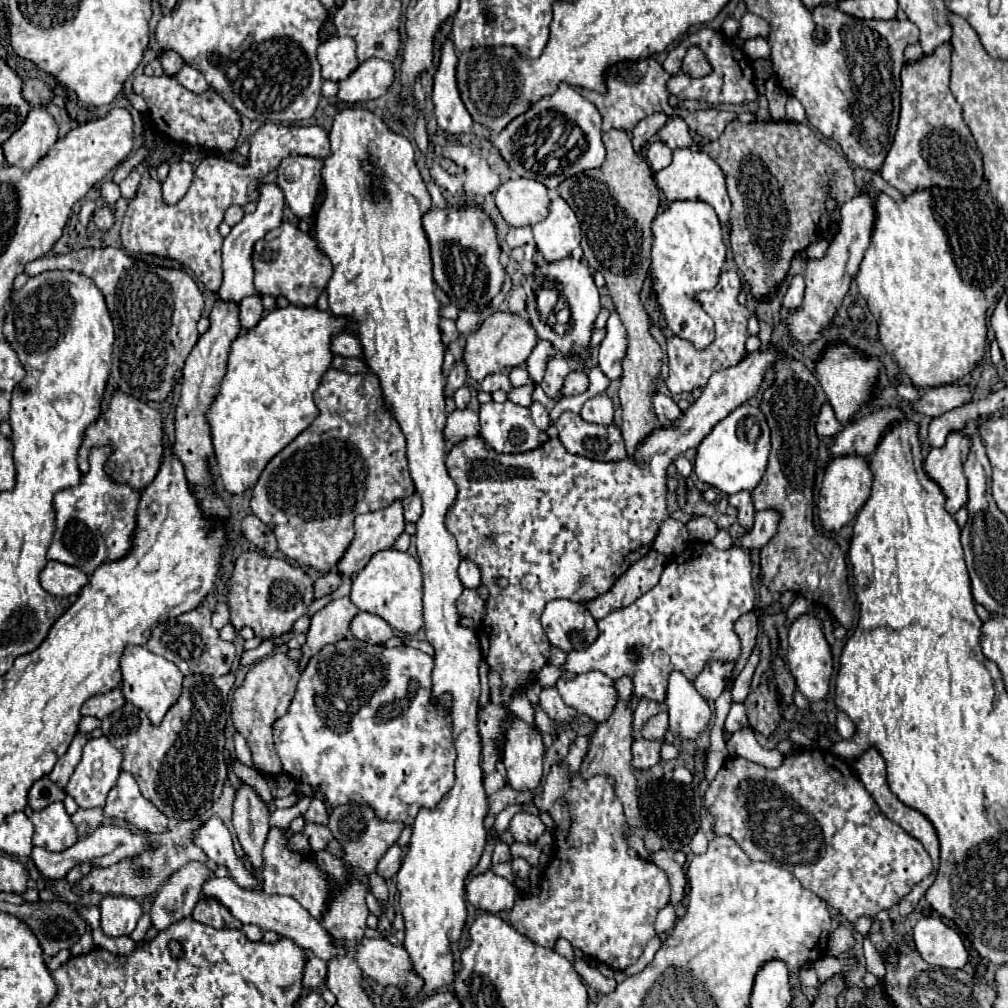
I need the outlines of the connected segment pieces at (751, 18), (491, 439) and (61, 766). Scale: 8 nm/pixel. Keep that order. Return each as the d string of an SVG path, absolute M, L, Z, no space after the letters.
M745 13L745 17L741 19L741 31L739 31L739 39L733 39L737 45L743 45L745 39L751 37L767 37L769 33L769 25L765 19L753 15L753 13Z
M509 399L505 403L495 401L483 403L479 407L479 419L481 419L481 439L497 453L525 453L539 445L539 429L533 425L529 409L515 405Z
M77 735L77 737L73 739L69 751L67 751L63 757L59 757L57 765L55 765L53 771L47 775L47 777L49 777L53 783L57 783L61 789L65 789L69 777L73 775L79 759L81 759L81 749L83 749L85 743L87 743L87 737L85 737L85 735Z

